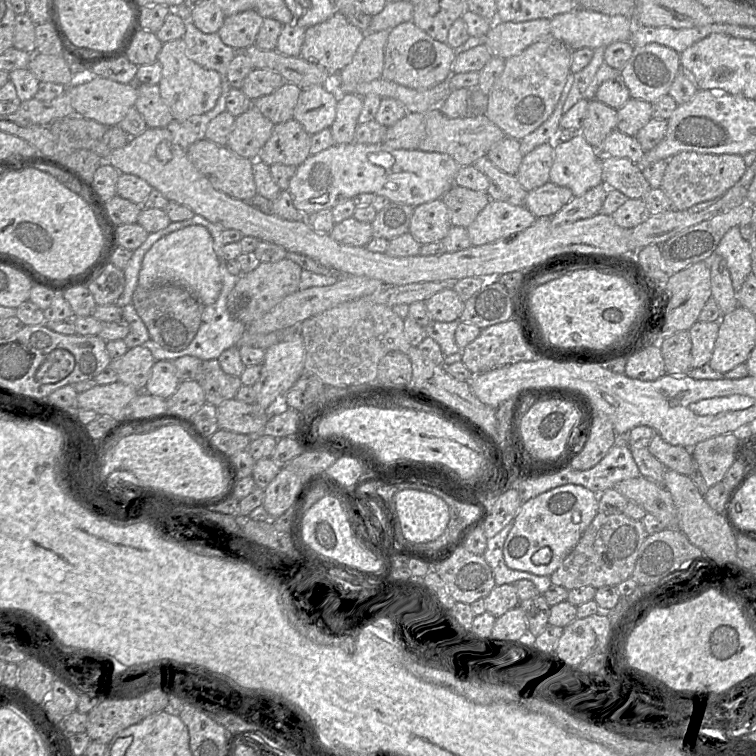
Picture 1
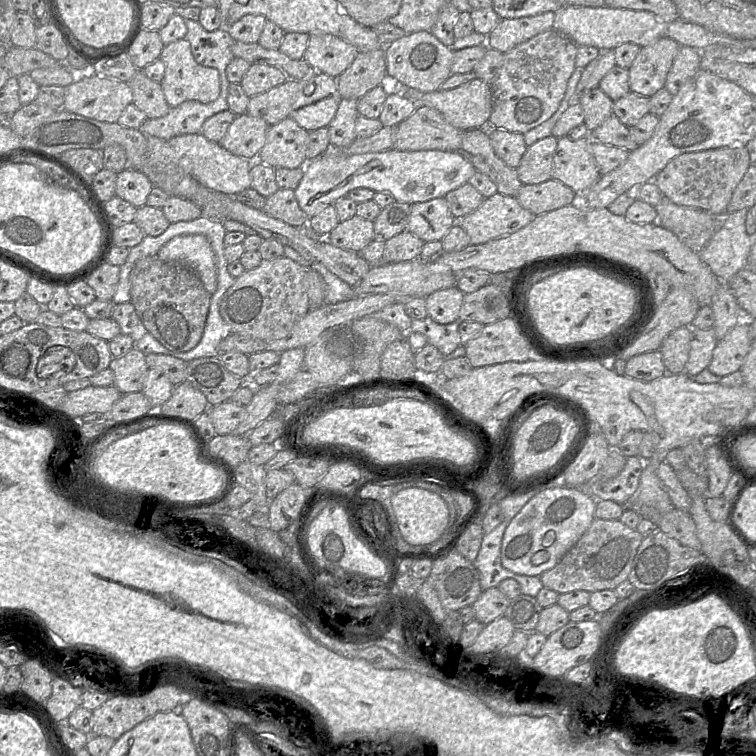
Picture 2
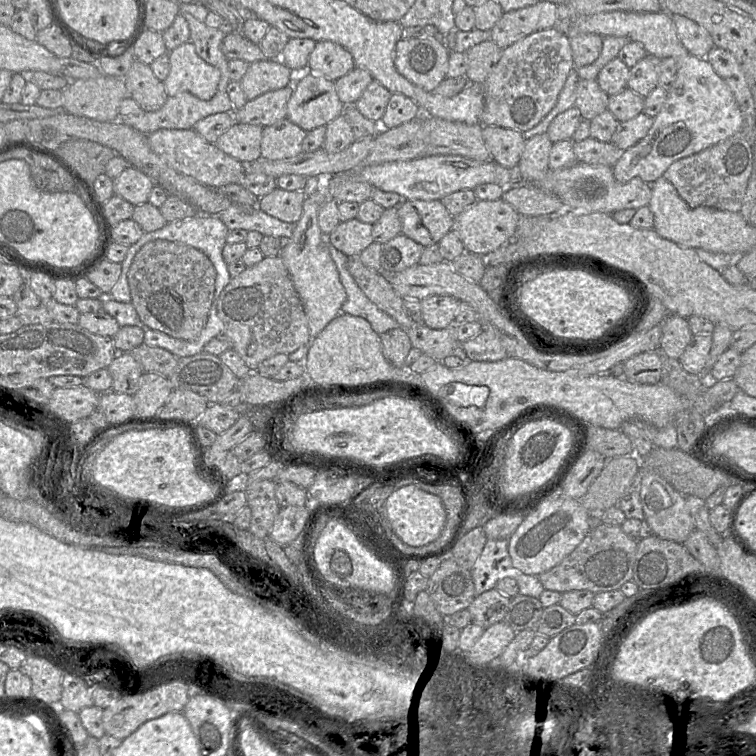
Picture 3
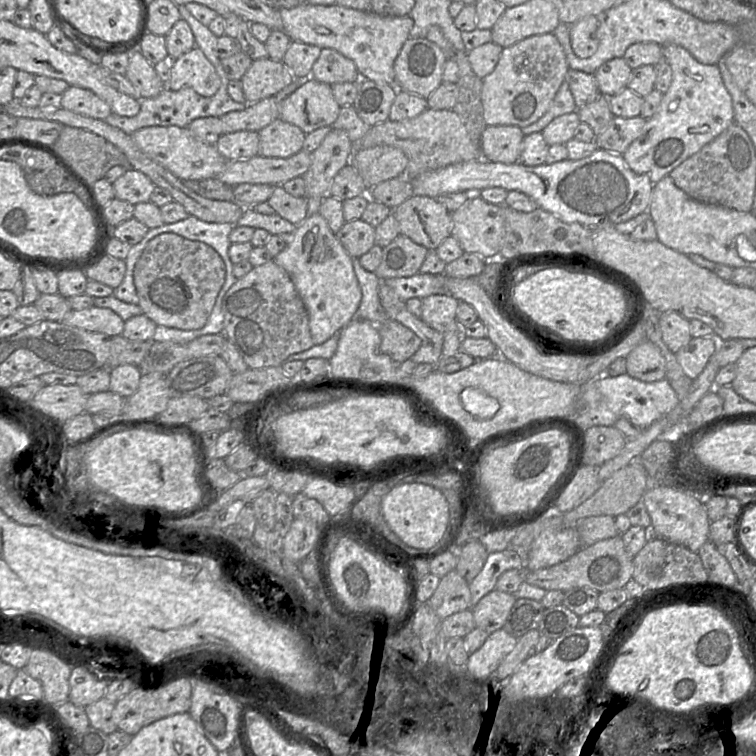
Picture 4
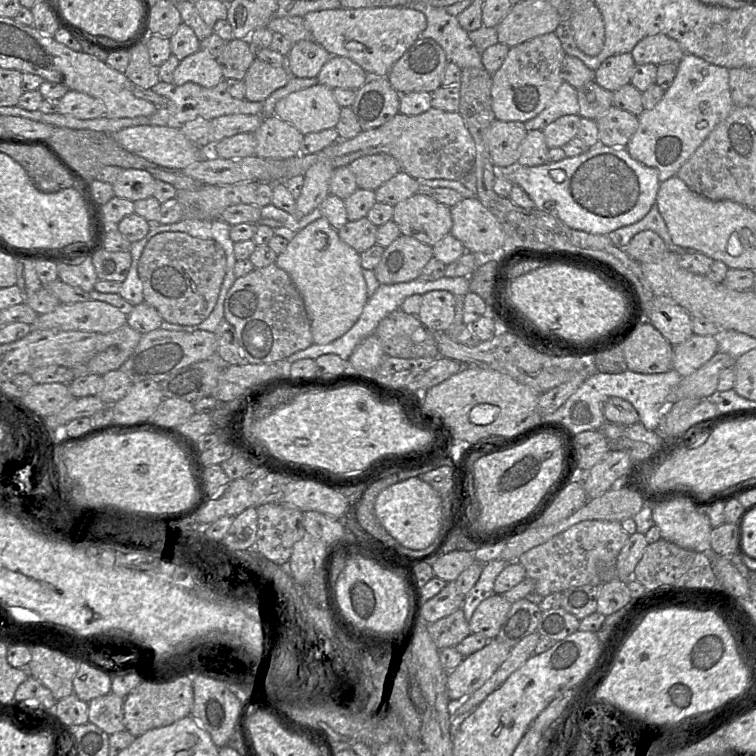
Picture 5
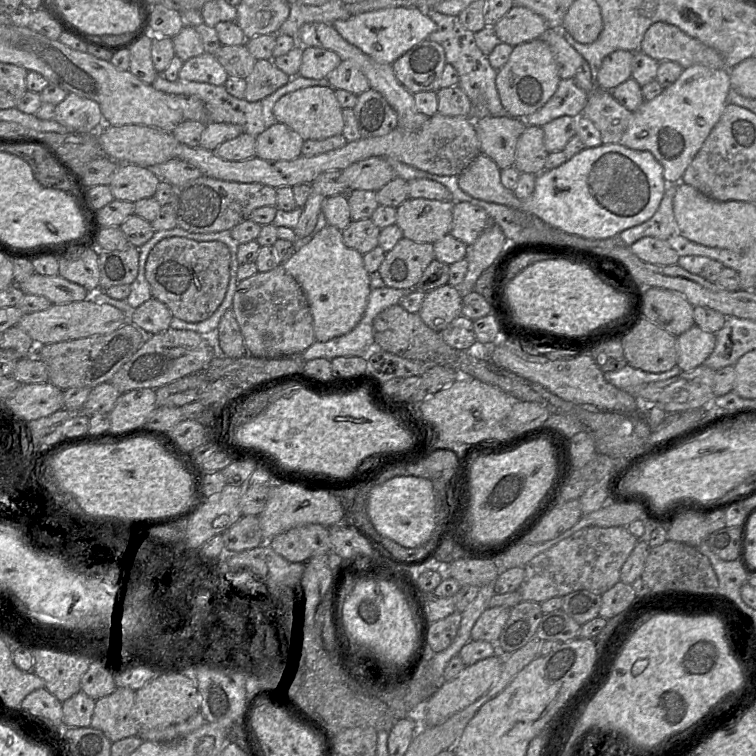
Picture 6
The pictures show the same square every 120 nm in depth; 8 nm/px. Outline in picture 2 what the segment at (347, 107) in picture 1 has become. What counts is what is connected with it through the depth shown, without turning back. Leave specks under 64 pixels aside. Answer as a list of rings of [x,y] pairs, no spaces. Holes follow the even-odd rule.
[[[341,99],[335,116],[328,125],[330,148],[345,148],[356,139],[357,100]]]

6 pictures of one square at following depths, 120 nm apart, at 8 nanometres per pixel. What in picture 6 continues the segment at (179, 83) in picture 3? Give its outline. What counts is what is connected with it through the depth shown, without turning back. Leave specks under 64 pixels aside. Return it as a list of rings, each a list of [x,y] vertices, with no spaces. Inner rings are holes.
[[[203,53],[183,63],[179,72],[179,80],[207,83],[224,86],[229,78],[224,67],[213,54]]]

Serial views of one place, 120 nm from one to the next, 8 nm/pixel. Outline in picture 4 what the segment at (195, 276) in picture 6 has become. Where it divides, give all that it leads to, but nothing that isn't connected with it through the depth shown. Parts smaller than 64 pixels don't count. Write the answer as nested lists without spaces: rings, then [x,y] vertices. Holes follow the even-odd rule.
[[[174,233],[153,237],[137,260],[133,279],[138,305],[157,326],[195,330],[207,322],[225,280],[225,265],[209,245]]]

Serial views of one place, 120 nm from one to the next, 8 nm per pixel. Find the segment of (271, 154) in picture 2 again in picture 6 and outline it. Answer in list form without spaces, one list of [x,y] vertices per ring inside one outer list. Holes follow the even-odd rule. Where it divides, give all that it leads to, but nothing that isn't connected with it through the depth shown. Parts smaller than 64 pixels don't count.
[[[276,122],[256,138],[256,156],[267,161],[293,160],[301,155],[304,140],[285,124]]]

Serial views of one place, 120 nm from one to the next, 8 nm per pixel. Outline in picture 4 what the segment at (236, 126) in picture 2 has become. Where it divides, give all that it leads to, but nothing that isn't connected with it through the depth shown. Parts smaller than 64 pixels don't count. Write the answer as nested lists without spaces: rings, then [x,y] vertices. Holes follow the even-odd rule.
[[[254,131],[223,134],[215,147],[226,161],[251,158],[259,154],[259,134]]]

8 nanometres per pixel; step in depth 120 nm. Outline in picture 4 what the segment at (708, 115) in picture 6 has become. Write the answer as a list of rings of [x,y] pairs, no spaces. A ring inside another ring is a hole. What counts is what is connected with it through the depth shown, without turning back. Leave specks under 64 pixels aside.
[[[661,46],[663,60],[672,70],[670,87],[657,112],[646,120],[641,135],[622,154],[629,168],[647,174],[653,185],[735,123],[732,98],[718,66],[700,63],[681,46]]]

